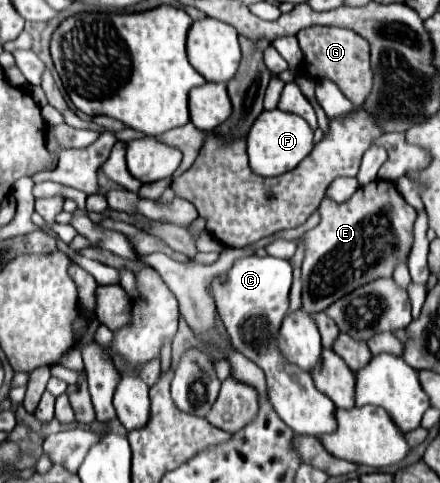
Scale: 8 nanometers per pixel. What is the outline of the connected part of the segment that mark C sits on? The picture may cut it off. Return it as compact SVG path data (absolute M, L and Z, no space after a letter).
M245 256L235 260L227 274L213 278L211 296L215 298L217 314L233 342L233 348L245 358L253 360L265 372L269 402L273 404L279 418L297 434L329 434L337 426L333 414L335 404L315 388L309 372L299 370L299 366L291 366L291 362L279 354L277 334L283 318L287 316L289 288L291 266L287 260L273 256Z

